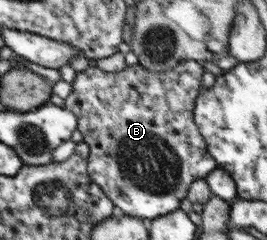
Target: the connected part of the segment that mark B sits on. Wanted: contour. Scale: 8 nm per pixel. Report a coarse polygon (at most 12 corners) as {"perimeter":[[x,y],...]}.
{"perimeter":[[199,63],[76,73],[64,108],[118,213],[180,209],[217,168]]}

